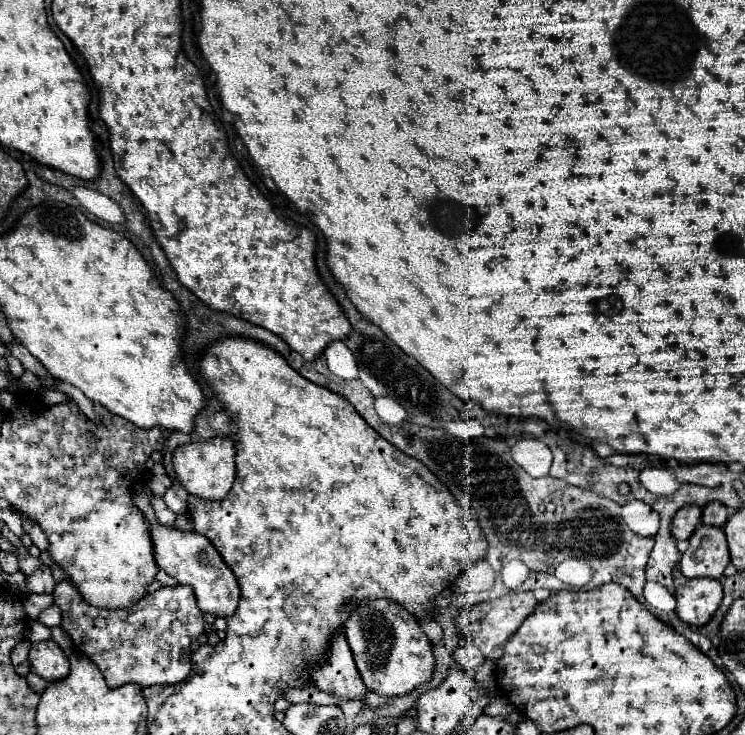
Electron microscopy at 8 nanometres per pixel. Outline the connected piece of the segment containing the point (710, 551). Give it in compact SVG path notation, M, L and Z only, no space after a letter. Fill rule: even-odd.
M701 525L689 539L689 549L683 553L679 569L687 579L723 577L729 565L729 547L723 529Z

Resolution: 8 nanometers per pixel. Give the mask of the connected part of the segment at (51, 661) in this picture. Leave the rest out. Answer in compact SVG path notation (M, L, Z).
M55 641L35 643L29 651L29 663L31 671L49 683L61 681L69 675L69 659Z

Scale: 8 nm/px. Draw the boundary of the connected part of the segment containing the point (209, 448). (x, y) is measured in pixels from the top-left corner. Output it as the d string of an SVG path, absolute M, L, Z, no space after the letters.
M215 437L203 443L189 443L175 451L173 457L177 481L191 495L201 499L223 499L235 481L235 441L229 437Z

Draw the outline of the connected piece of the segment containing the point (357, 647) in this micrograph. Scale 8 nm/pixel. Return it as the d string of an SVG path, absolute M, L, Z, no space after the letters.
M367 599L363 603L349 603L349 621L345 623L345 637L351 647L357 671L365 687L383 697L401 697L431 681L435 669L433 647L419 627L417 619L401 609L399 603L387 599Z

